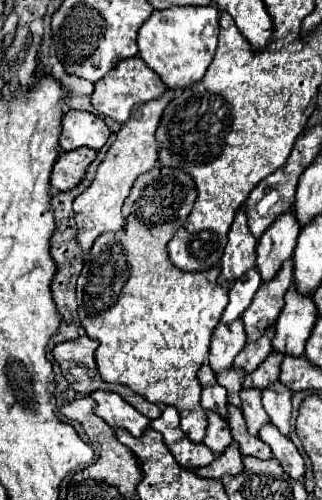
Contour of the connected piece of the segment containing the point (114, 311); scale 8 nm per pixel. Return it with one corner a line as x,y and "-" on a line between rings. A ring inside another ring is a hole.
157,164
147,174
141,174
123,204
125,226
119,232
101,234
85,256
85,266
77,280
77,312
87,336
99,340
95,360
105,382
125,384
153,404
175,406
181,416
181,430
191,438
191,442
201,442
205,438
207,414
201,408
201,384
197,380
197,370
209,356
213,326
219,324
229,302
227,292
231,284
219,280
220,266
203,272
183,272
169,260
167,244
177,228
181,228
187,220
195,198
197,188
193,178
179,168

